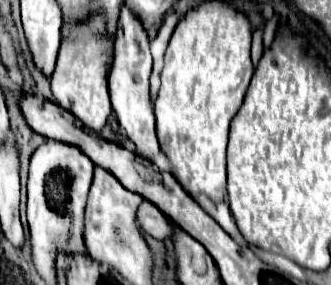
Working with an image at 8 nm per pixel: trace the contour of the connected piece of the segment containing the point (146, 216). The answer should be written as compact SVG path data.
M145 200L141 202L141 206L137 210L137 224L145 234L149 234L157 240L165 240L171 236L169 222L163 218L163 214L157 210L157 206L151 202L145 202Z

